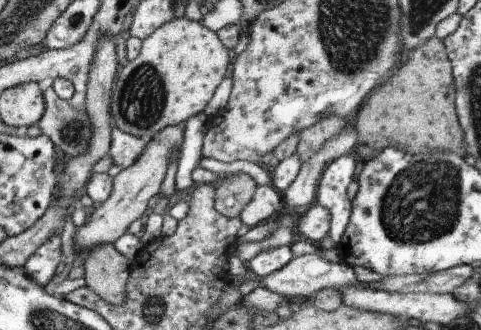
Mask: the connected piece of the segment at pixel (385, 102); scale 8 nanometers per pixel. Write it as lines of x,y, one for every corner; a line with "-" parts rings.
432,36
407,53
399,69
385,83
381,83
381,87
369,93
353,123
356,141
352,149
364,160
359,161
359,167
379,155
385,147
401,147
403,153
411,155
429,153
435,149
447,149
457,155
465,155
465,151
461,151
463,131
455,117
451,65
445,56
442,41

